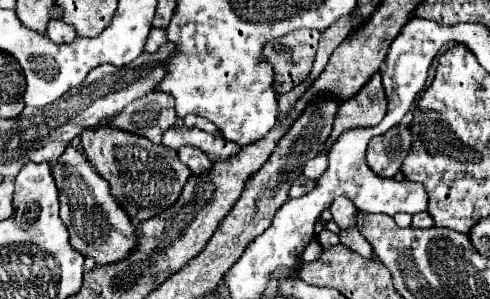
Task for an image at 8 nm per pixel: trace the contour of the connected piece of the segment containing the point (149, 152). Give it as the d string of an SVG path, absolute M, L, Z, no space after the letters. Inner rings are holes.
M109 125L101 131L85 131L85 135L81 135L81 145L87 161L109 183L111 195L133 223L147 221L169 209L179 199L185 181L191 177L191 169L179 161L175 149L161 143L155 145L149 139L117 131Z

